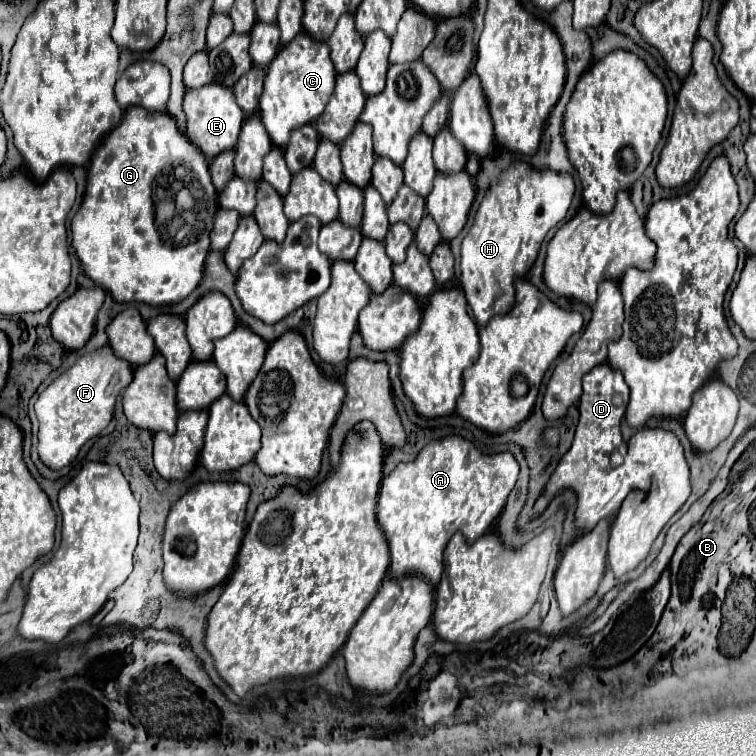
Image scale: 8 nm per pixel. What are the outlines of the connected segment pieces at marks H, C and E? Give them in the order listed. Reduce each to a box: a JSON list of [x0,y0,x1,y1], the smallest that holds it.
[[460,163,574,327],[260,31,336,147],[184,83,244,157]]

